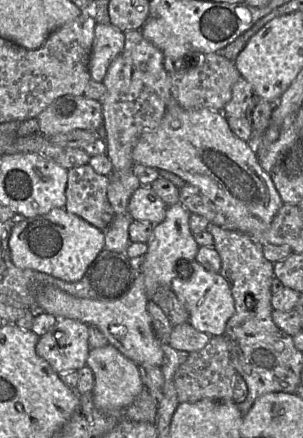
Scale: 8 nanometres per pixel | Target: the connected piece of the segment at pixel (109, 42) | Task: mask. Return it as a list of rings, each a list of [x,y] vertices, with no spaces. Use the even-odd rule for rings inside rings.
[[[96,24],[95,38],[89,62],[91,79],[102,82],[111,62],[122,52],[125,32],[112,24]]]

